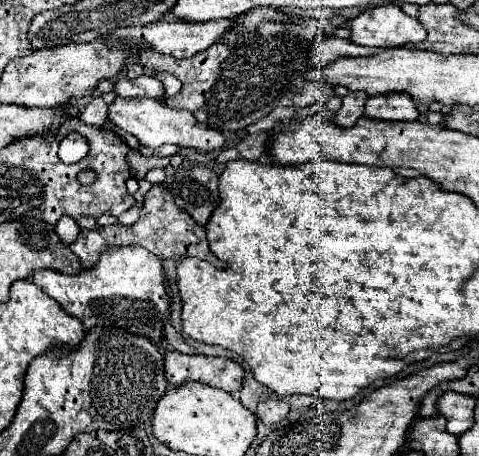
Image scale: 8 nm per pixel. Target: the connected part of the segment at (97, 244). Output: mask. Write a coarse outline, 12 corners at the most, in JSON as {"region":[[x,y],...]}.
{"region":[[157,183],[133,225],[81,229],[69,247],[89,269],[103,249],[141,245],[225,267],[205,229]]}

